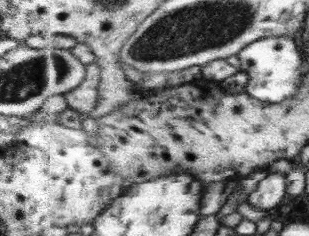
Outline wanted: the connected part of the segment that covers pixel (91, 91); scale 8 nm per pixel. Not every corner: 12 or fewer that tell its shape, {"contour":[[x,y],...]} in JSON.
{"contour":[[87,65],[85,81],[60,100],[79,115],[99,101],[101,67]]}

